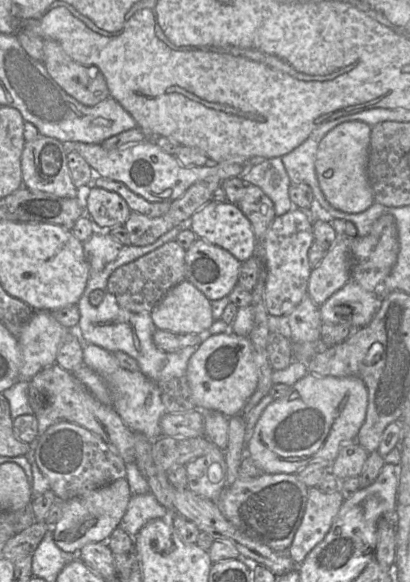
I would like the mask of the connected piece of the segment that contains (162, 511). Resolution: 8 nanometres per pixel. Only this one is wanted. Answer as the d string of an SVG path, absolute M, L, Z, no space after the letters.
M152 493L132 495L118 527L135 537L149 521L168 518L167 510L159 504Z

